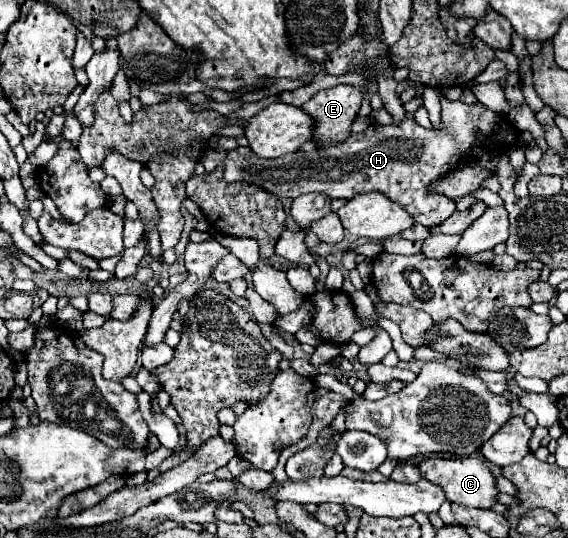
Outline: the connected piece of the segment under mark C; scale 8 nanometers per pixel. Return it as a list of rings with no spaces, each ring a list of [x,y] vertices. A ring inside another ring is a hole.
[[[429,457],[423,459],[419,465],[421,477],[429,479],[431,483],[439,485],[445,491],[447,501],[467,505],[467,507],[479,507],[479,509],[489,509],[495,503],[497,497],[497,487],[495,487],[495,477],[491,475],[489,467],[475,457],[459,457],[445,459],[441,457]]]

